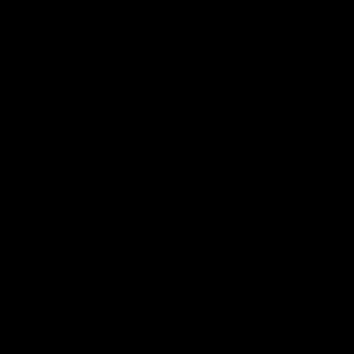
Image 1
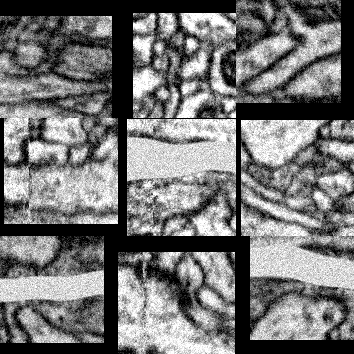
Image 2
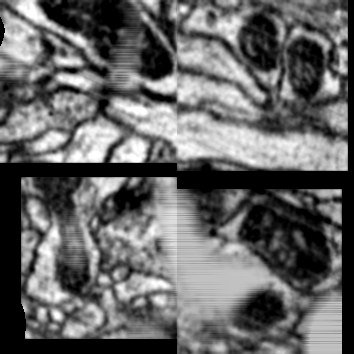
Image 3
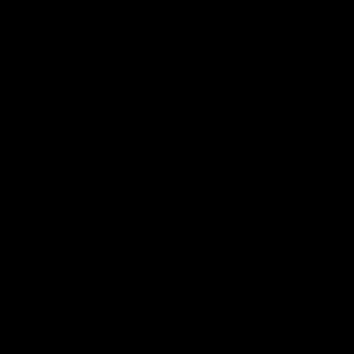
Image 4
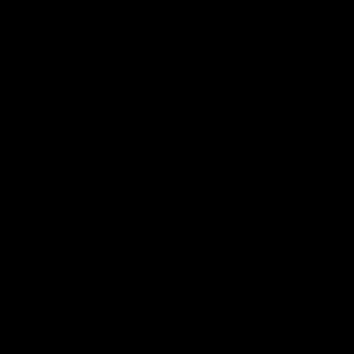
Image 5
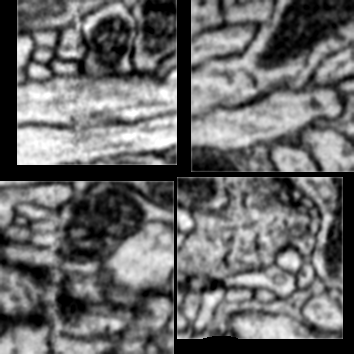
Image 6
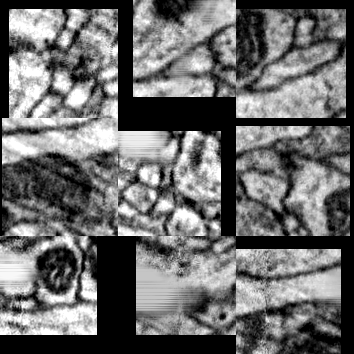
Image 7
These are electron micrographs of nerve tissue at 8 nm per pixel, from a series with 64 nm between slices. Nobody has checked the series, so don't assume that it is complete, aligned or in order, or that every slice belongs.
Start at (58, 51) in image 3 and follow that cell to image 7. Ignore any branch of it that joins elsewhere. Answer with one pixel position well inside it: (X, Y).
(198, 61)

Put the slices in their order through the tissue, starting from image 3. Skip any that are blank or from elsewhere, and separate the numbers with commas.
3, 6, 7, 2

